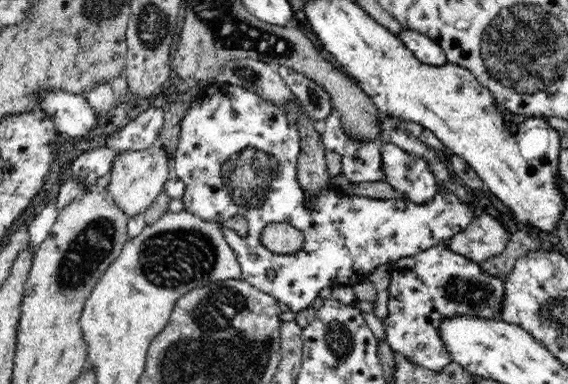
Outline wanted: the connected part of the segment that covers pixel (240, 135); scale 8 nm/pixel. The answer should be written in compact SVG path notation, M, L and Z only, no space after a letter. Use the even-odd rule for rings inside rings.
M214 81L200 90L187 110L174 150L176 175L186 184L186 193L182 196L184 208L205 221L221 222L225 240L240 263L240 278L277 298L294 313L312 306L324 287L364 282L381 265L396 263L427 247L436 247L438 242L466 229L477 217L455 194L442 191L430 202L412 202L407 198L378 200L348 193L344 199L328 199L328 205L316 205L316 215L310 215L306 209L306 190L297 178L301 137L297 122L282 105L239 85ZM269 223L289 223L300 229L305 237L302 249L290 255L268 251L261 244L261 233ZM266 271L274 271L274 277L268 277Z

